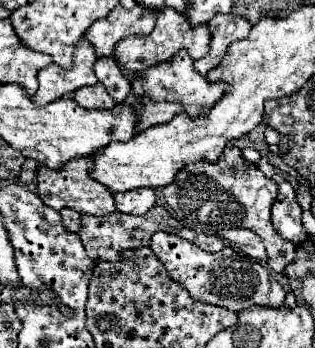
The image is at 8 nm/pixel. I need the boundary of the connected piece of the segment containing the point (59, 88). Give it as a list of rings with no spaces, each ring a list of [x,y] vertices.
[[[80,41],[74,51],[74,63],[72,69],[58,69],[58,65],[48,65],[38,73],[38,91],[32,97],[36,105],[48,105],[60,97],[72,95],[76,89],[84,85],[94,85],[96,75],[92,73],[92,67],[96,63],[96,53],[88,41]]]

